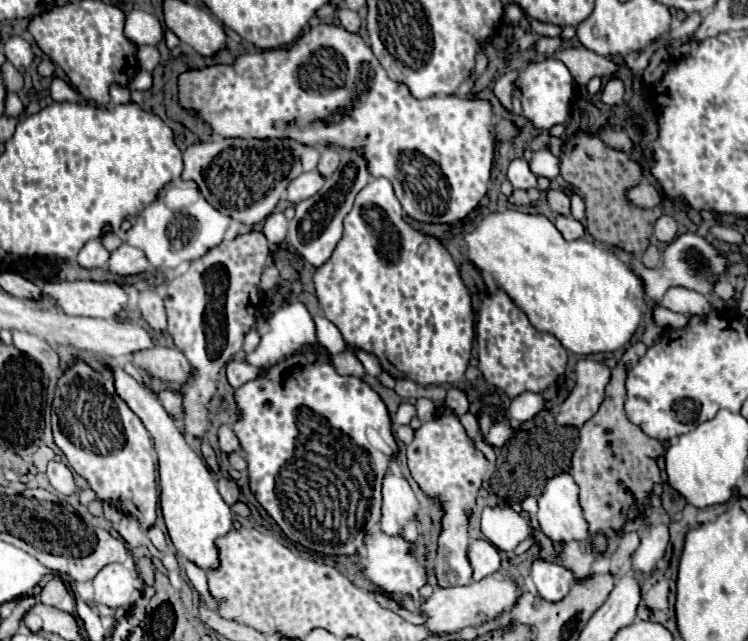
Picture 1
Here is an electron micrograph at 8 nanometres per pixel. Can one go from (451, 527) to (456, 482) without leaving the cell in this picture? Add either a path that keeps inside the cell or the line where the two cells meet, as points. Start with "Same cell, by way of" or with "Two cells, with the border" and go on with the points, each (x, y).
Same cell, by way of (465, 485)

